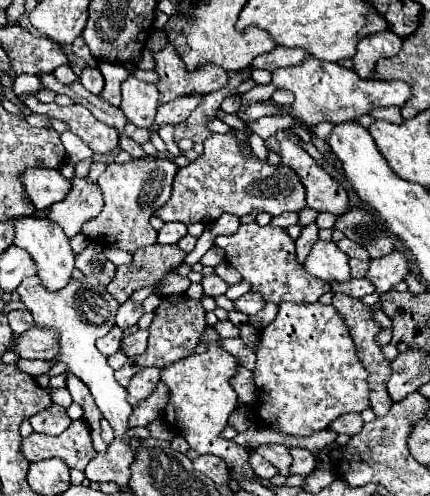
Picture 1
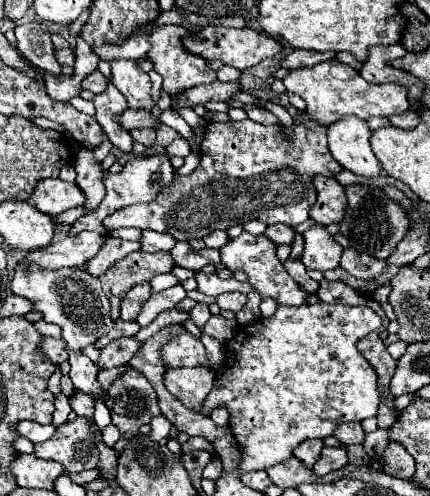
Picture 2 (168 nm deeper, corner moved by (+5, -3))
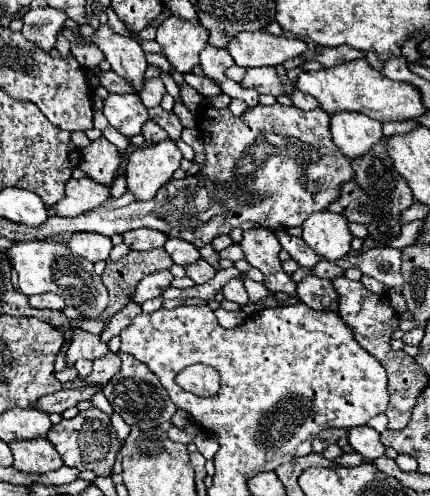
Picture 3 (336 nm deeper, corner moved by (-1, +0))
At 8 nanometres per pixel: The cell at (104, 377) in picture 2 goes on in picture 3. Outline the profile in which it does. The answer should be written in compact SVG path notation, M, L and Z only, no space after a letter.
M85 385L81 389L73 387L73 389L61 389L59 393L47 395L39 399L39 405L35 405L39 411L45 413L63 413L69 407L75 407L79 401L91 399L95 393L99 393L101 389L97 385Z

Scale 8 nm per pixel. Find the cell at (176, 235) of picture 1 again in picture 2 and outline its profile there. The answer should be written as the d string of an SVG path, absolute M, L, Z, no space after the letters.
M143 230L143 236L139 242L141 242L141 250L145 252L161 252L161 250L171 250L177 240L167 232Z

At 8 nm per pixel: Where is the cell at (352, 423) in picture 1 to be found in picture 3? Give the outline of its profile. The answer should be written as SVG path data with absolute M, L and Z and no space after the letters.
M367 425L353 427L347 437L349 437L349 445L369 461L377 459L385 453L383 443L379 441L379 433Z

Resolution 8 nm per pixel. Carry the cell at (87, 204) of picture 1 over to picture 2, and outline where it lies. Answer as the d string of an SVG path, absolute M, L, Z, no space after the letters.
M91 148L79 150L75 160L75 170L77 170L77 184L87 194L85 206L97 208L105 196L105 186L103 186L105 172L101 168L101 162L95 160Z

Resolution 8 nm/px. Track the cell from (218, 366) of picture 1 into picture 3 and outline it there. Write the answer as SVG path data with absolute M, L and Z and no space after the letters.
M191 365L175 377L175 383L193 395L211 397L219 391L219 373L207 365Z

